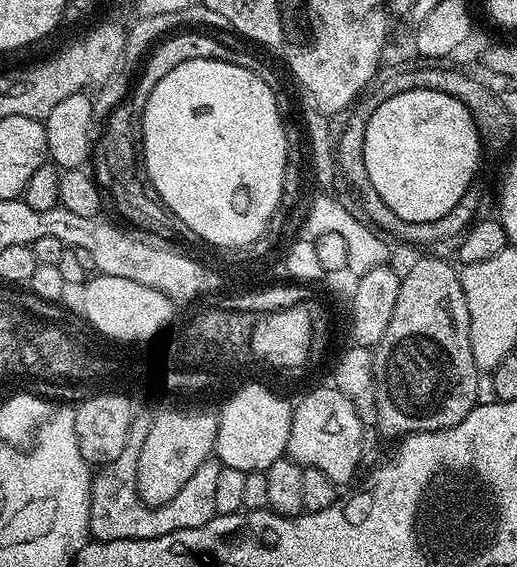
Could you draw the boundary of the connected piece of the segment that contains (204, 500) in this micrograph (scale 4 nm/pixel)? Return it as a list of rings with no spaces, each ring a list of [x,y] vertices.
[[[135,420],[130,428],[128,443],[116,459],[101,466],[90,482],[90,537],[95,541],[116,539],[156,539],[160,535],[172,535],[172,531],[184,531],[192,527],[204,527],[204,523],[216,516],[216,486],[222,470],[222,462],[211,459],[198,468],[196,475],[176,491],[172,499],[163,505],[145,505],[138,494],[136,467],[140,459],[140,447],[144,447],[147,422]]]

